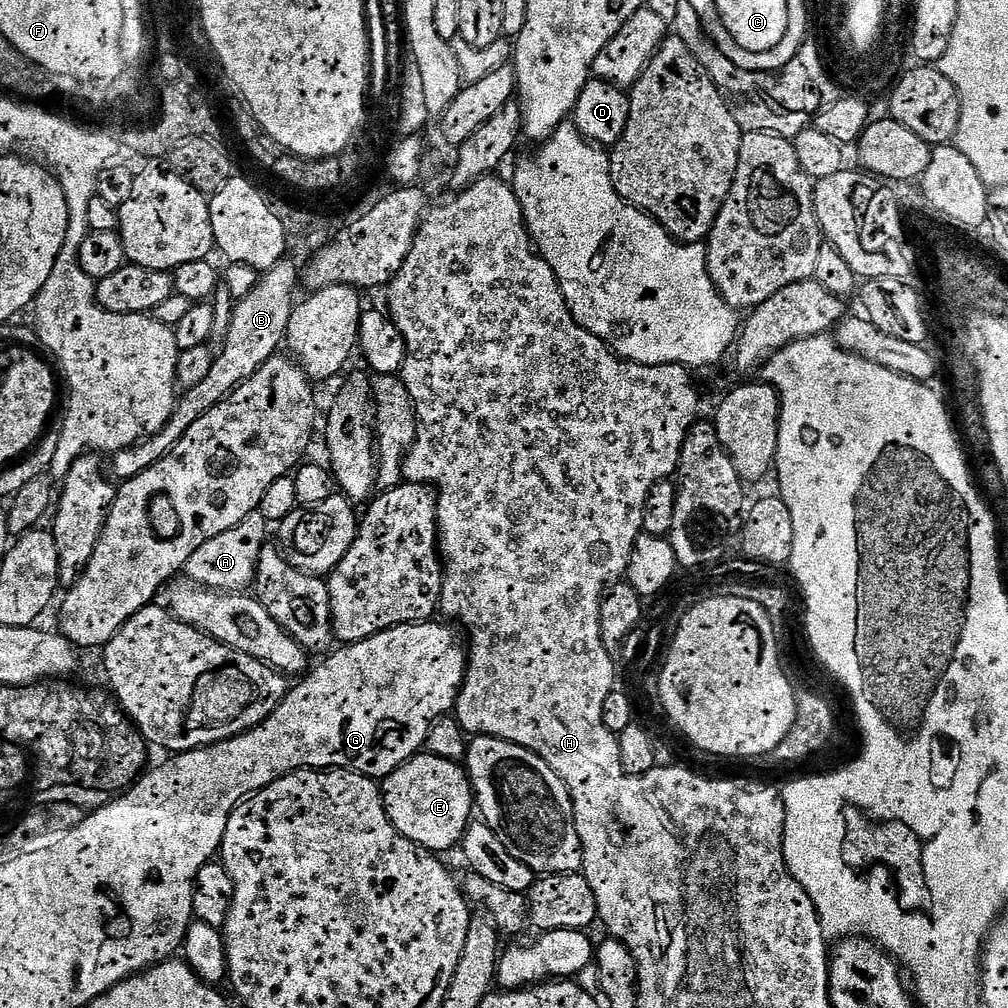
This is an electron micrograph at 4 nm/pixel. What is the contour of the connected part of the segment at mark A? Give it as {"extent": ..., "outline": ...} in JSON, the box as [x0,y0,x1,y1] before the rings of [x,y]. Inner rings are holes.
{"extent":[186,510,270,593],"outline":[[[259,510],[251,512],[238,526],[226,530],[226,534],[218,534],[218,538],[210,538],[210,542],[202,542],[202,546],[190,554],[186,573],[196,580],[197,585],[220,592],[232,593],[247,589],[258,566],[259,552],[269,539],[268,528],[270,522]]]}

